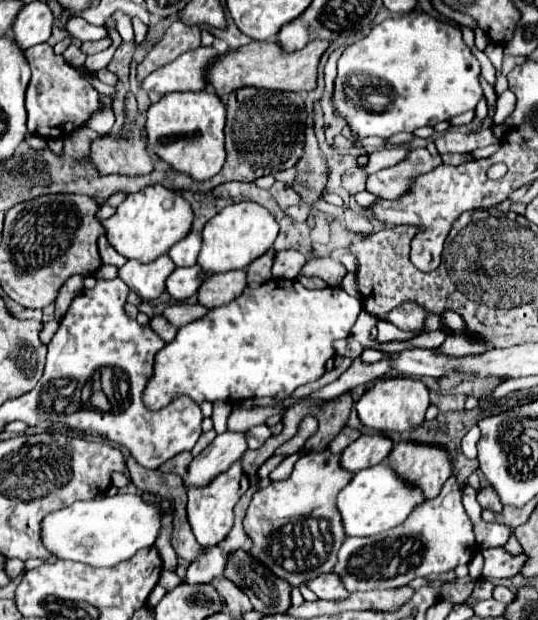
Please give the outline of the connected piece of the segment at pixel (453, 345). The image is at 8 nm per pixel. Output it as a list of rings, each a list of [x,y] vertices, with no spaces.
[[[451,334],[439,348],[435,348],[435,352],[445,352],[445,356],[477,356],[477,352],[485,352],[485,350],[489,348],[471,340],[465,334]]]

